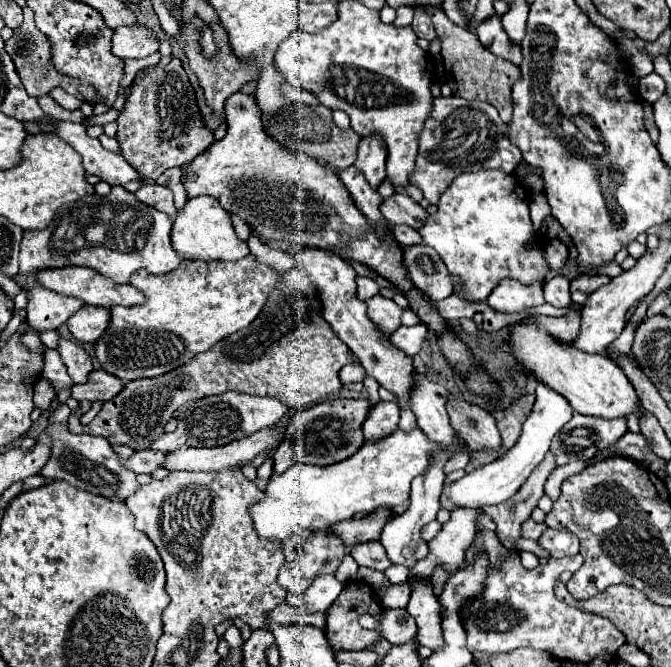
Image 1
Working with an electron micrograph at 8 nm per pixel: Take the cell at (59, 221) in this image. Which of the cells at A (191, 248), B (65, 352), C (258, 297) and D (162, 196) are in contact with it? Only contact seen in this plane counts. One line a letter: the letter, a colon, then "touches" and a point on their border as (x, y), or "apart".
A: touches (170, 239)
B: apart
C: touches (152, 272)
D: touches (152, 207)

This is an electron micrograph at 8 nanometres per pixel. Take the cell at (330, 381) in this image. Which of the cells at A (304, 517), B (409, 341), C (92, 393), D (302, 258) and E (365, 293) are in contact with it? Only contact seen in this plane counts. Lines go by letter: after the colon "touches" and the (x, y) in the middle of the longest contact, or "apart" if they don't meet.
A: apart
B: apart
C: touches (116, 394)
D: touches (322, 310)
E: apart

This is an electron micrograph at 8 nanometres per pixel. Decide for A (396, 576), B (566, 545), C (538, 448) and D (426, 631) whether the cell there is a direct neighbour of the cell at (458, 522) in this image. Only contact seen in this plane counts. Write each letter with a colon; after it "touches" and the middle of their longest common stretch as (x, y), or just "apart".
A: touches (408, 574)
B: apart
C: touches (466, 507)
D: touches (422, 579)

